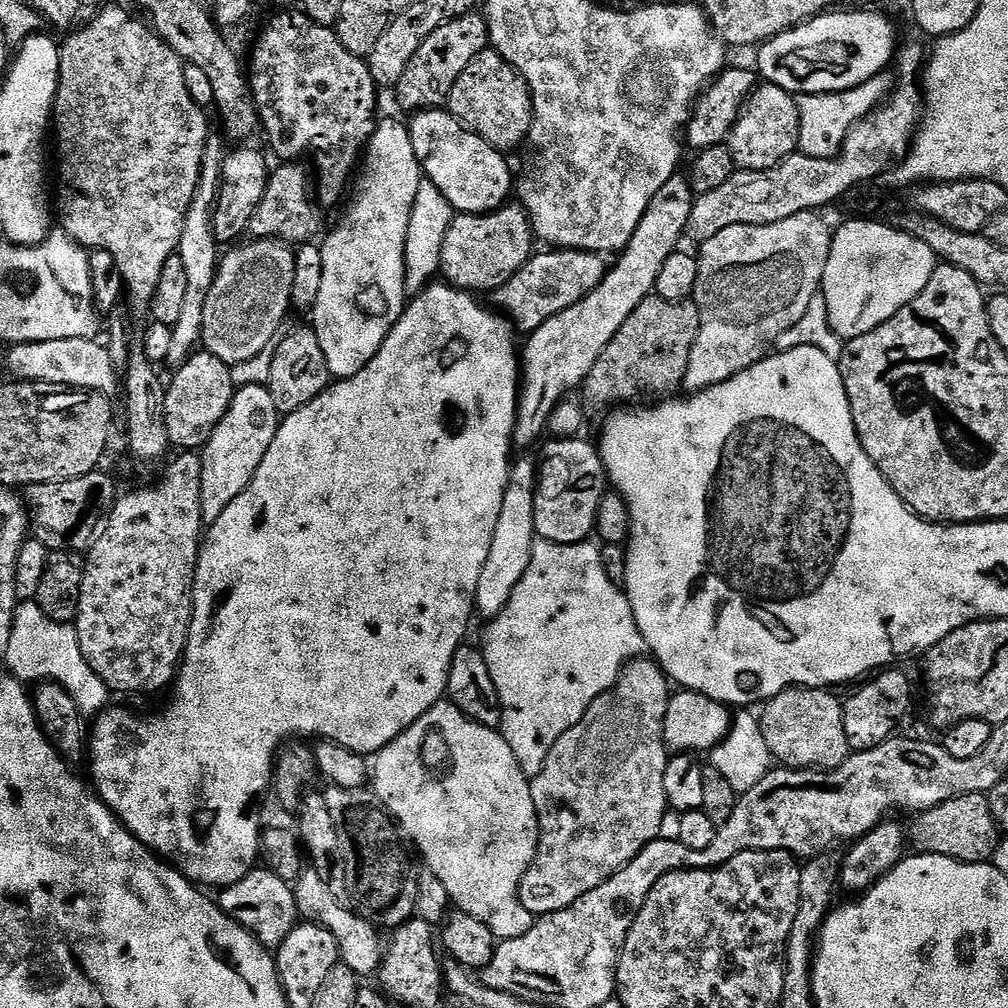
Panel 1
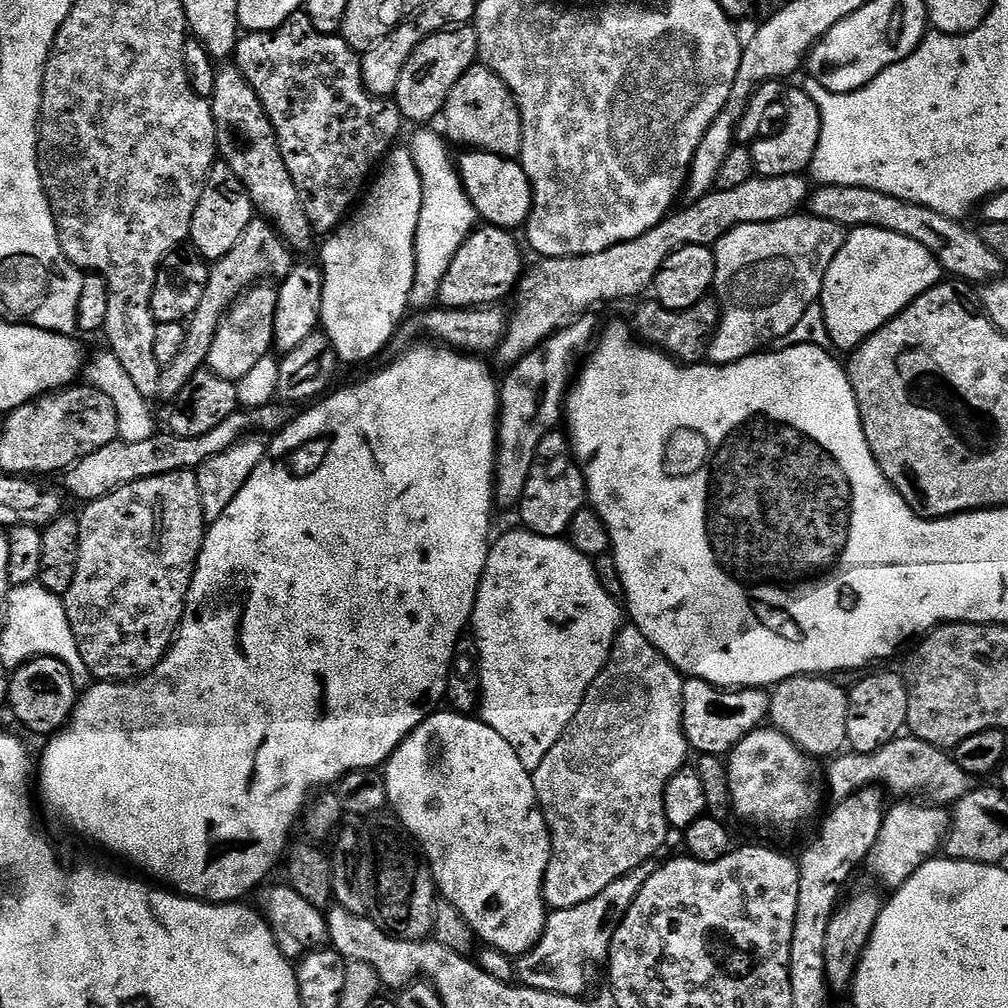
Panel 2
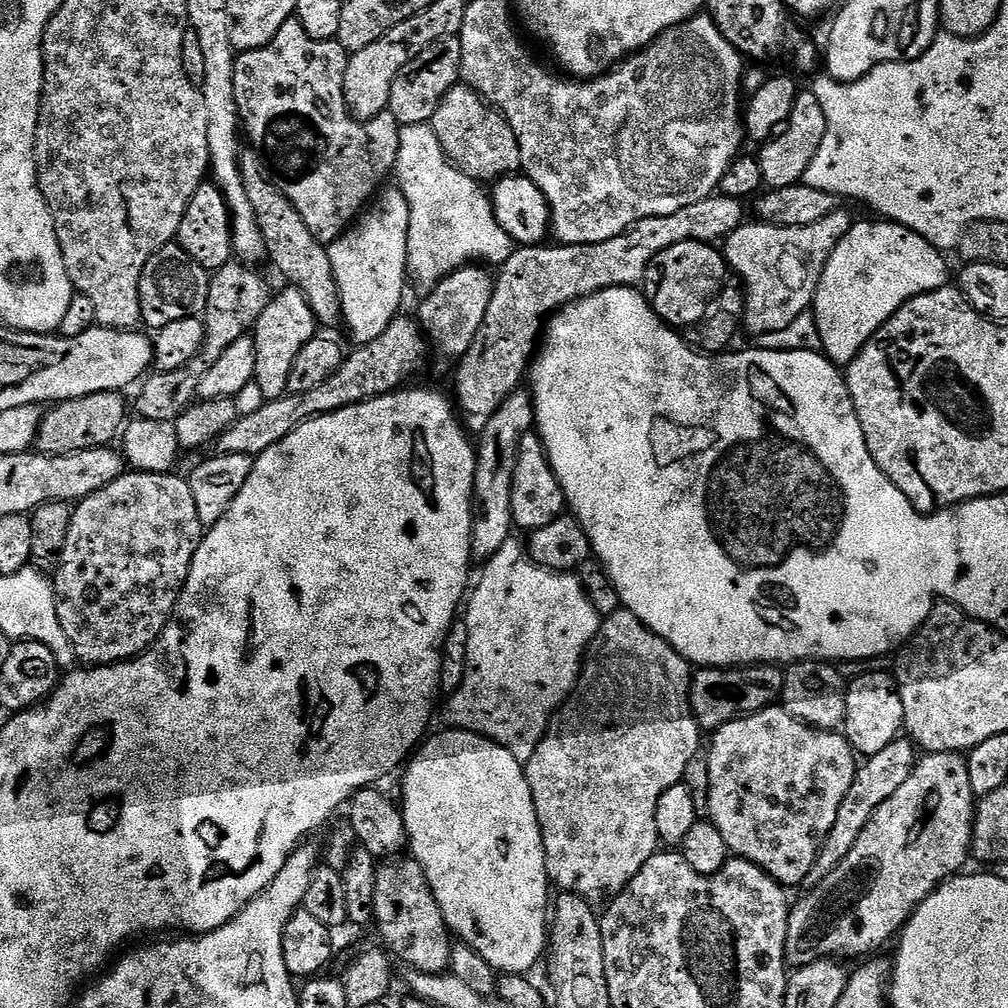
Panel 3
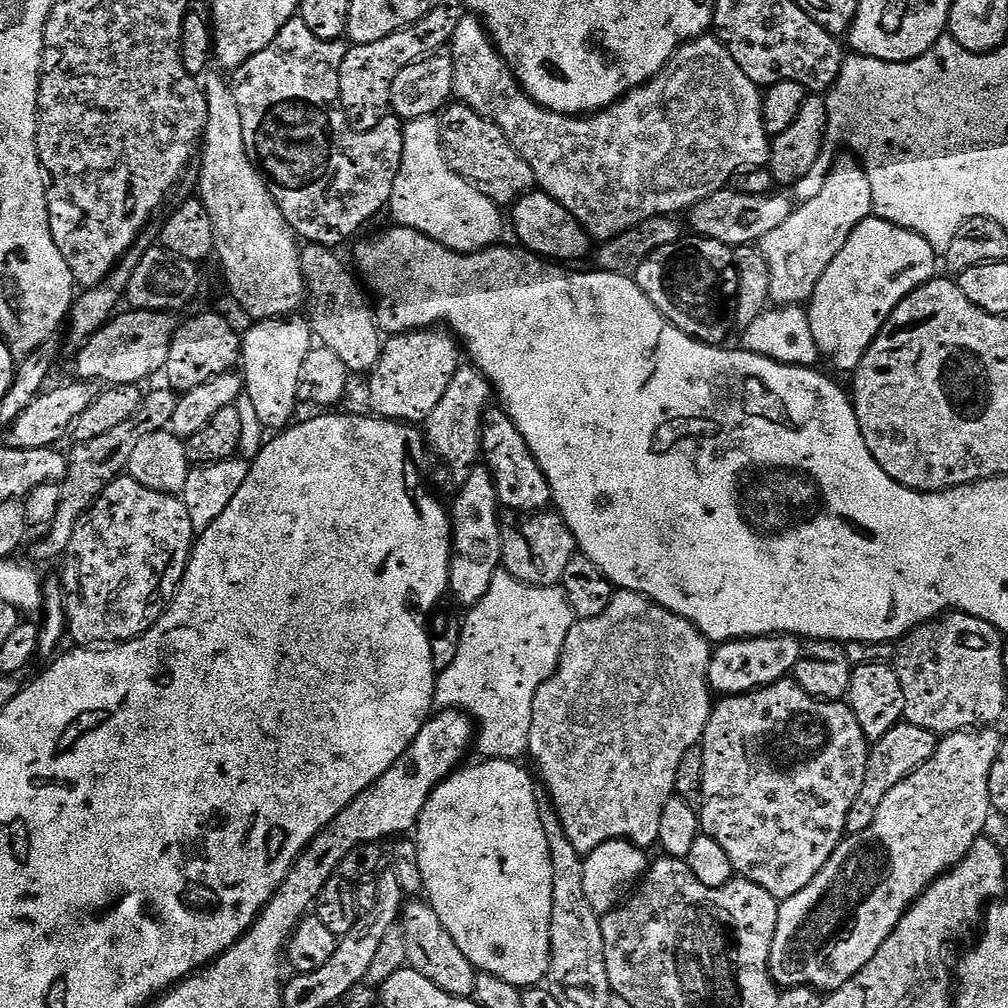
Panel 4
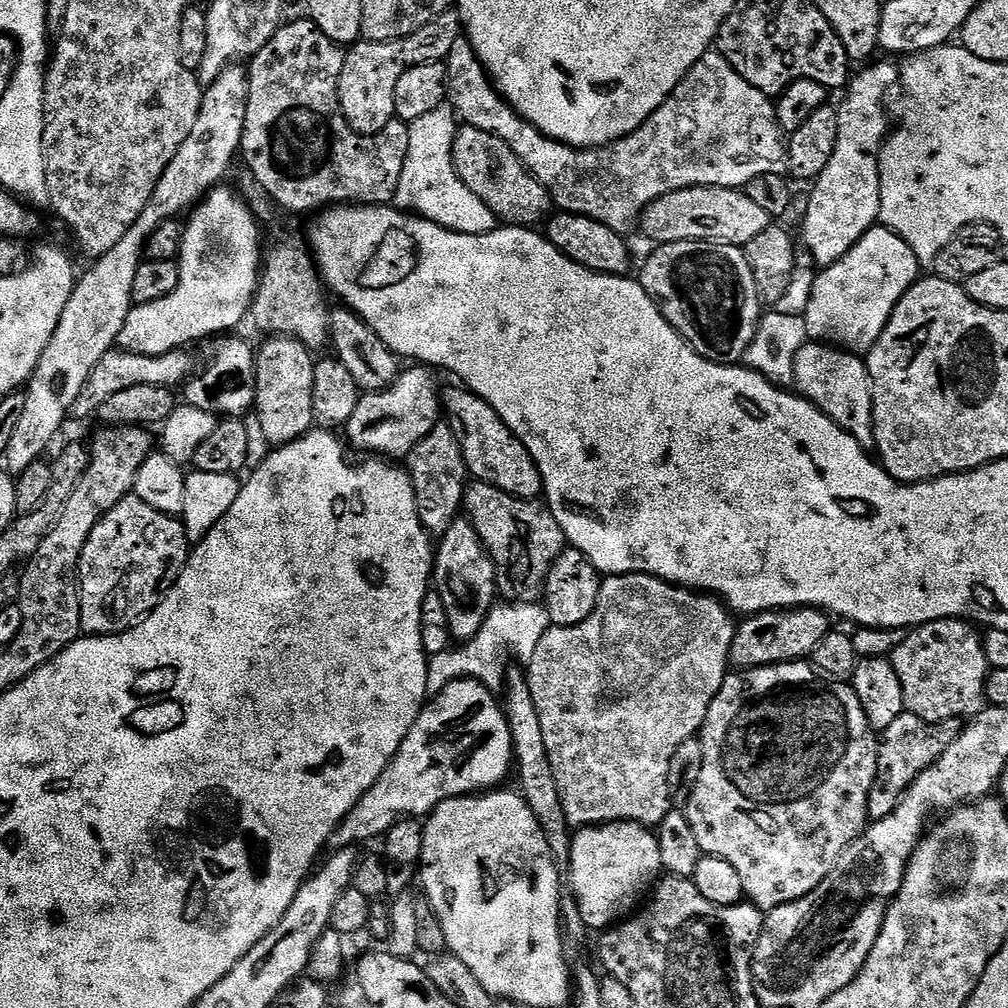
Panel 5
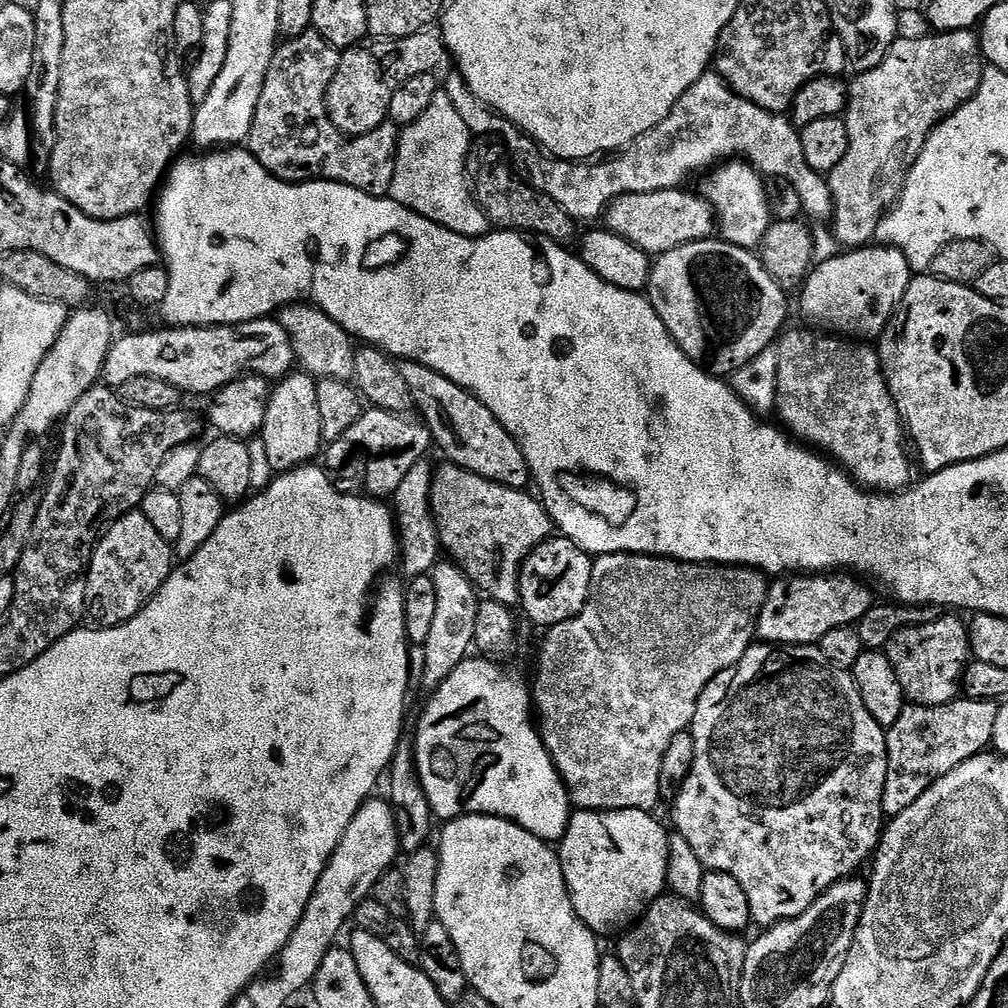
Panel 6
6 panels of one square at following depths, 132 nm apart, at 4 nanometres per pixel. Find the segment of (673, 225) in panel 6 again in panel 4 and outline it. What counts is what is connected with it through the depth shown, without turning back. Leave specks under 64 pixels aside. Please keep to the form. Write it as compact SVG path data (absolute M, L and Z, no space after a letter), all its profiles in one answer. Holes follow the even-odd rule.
M725 190L718 194L710 194L702 202L698 202L687 213L688 224L700 236L708 240L717 240L720 244L732 244L731 246L752 246L766 238L770 230L778 230L786 218L794 210L791 199L784 196L751 196L737 190Z

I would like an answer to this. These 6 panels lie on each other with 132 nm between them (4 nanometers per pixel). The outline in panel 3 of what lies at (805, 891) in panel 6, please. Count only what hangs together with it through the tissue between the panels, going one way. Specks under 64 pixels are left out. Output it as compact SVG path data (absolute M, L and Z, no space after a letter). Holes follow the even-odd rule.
M769 706L761 712L755 712L749 716L740 716L737 720L723 724L721 728L711 733L712 745L706 748L706 757L709 762L709 790L706 797L710 822L722 834L722 838L728 844L729 849L739 859L748 860L751 864L757 864L764 869L768 875L785 886L800 884L808 876L808 871L817 867L820 858L820 849L823 848L825 840L832 832L838 818L838 806L842 804L842 798L850 790L850 786L856 777L858 767L857 753L852 751L852 745L839 731L821 730L795 720L782 706Z

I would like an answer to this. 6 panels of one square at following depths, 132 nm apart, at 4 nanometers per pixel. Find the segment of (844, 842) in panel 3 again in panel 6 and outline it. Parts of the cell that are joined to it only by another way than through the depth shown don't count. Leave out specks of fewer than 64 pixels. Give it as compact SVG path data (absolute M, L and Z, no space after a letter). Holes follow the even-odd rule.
M957 698L949 704L930 706L909 703L898 722L887 729L888 773L884 787L884 811L889 817L902 814L906 806L918 802L924 791L939 778L950 774L962 762L981 755L991 745L994 722L1000 704L995 700Z

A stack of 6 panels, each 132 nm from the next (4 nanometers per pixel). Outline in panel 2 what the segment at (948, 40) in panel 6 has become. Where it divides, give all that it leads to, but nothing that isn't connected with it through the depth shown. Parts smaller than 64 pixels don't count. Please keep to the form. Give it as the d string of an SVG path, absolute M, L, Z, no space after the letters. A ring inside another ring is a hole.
M793 214L774 222L744 223L742 226L735 227L734 230L728 231L726 235L723 235L720 240L716 241L714 245L716 265L714 266L714 282L712 287L715 299L720 301L720 325L716 327L716 335L713 336L712 344L708 348L707 359L714 364L733 364L747 356L755 356L757 352L775 345L772 344L775 340L783 341L787 338L790 330L794 330L794 326L798 326L798 321L802 319L802 314L806 314L806 310L811 304L819 301L820 291L826 278L826 270L830 270L830 262L834 262L838 250L844 245L845 235L846 230L838 223L830 222L811 214Z

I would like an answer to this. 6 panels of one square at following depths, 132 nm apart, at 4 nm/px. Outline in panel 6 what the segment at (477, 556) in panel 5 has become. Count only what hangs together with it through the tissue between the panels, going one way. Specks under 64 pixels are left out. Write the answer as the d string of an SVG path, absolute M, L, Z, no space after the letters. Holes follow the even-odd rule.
M437 563L430 573L434 590L438 590L438 607L434 609L434 622L430 626L430 635L423 645L426 650L426 666L422 682L428 690L440 688L442 682L446 682L446 678L450 678L454 670L458 670L460 663L469 659L476 643L474 622L478 622L478 606L481 601L478 589L459 563L444 563Z

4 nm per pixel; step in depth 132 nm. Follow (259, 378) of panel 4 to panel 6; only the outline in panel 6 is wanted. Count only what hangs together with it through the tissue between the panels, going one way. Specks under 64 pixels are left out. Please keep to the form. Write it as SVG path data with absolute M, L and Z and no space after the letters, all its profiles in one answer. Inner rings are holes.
M307 374L296 375L283 377L271 389L268 397L262 437L264 436L264 456L276 474L311 465L315 461L312 459L321 455L326 444L322 434L322 414L318 412L316 380Z

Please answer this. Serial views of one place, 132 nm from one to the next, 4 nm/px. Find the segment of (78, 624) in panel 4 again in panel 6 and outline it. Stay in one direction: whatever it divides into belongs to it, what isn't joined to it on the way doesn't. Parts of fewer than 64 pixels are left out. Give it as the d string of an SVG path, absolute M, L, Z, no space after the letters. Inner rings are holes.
M142 511L128 512L120 520L108 525L106 531L96 541L92 549L92 561L88 564L88 608L97 625L106 628L117 628L130 618L134 618L158 594L174 567L174 548L164 540L162 534L151 525Z

